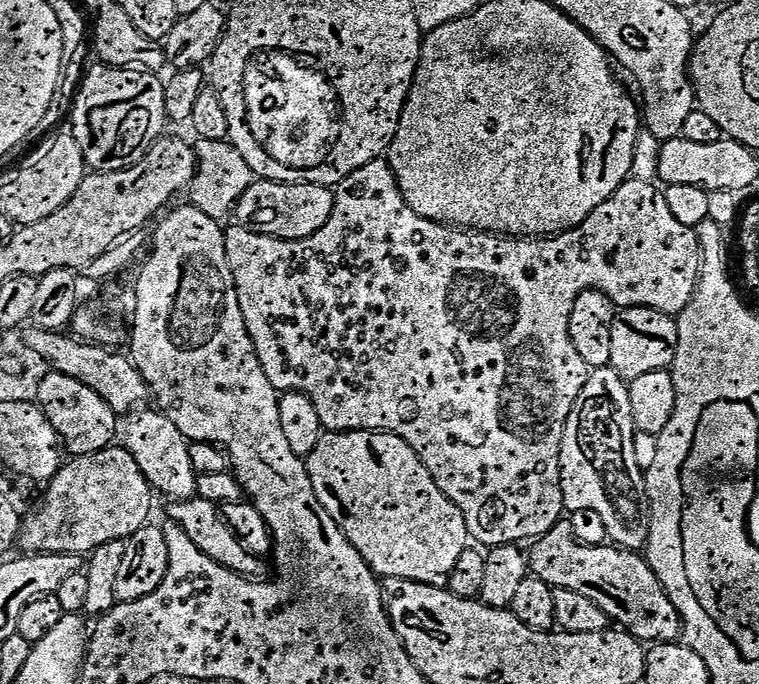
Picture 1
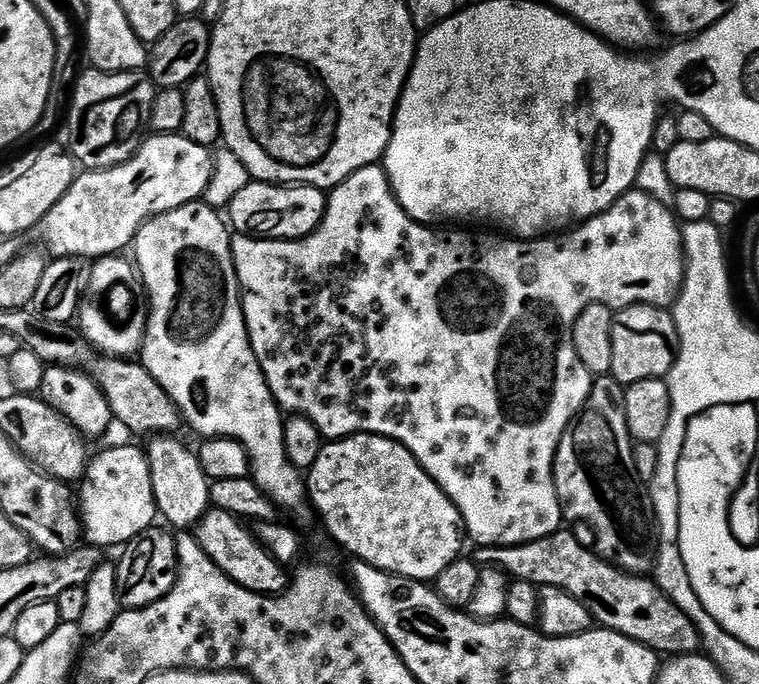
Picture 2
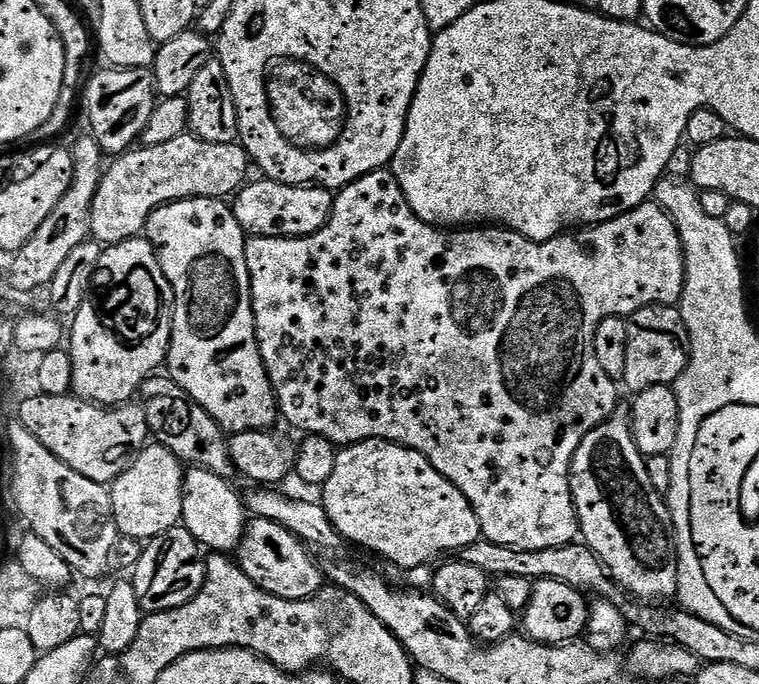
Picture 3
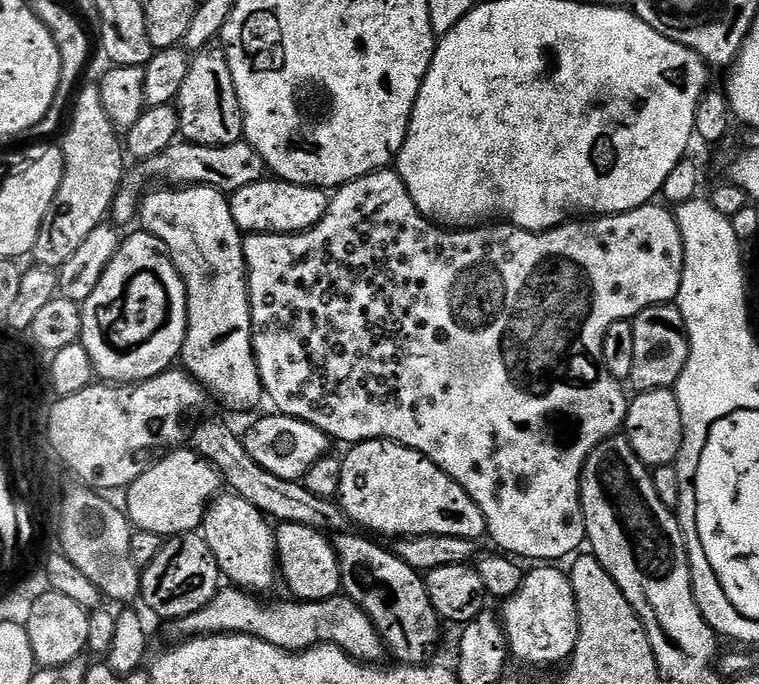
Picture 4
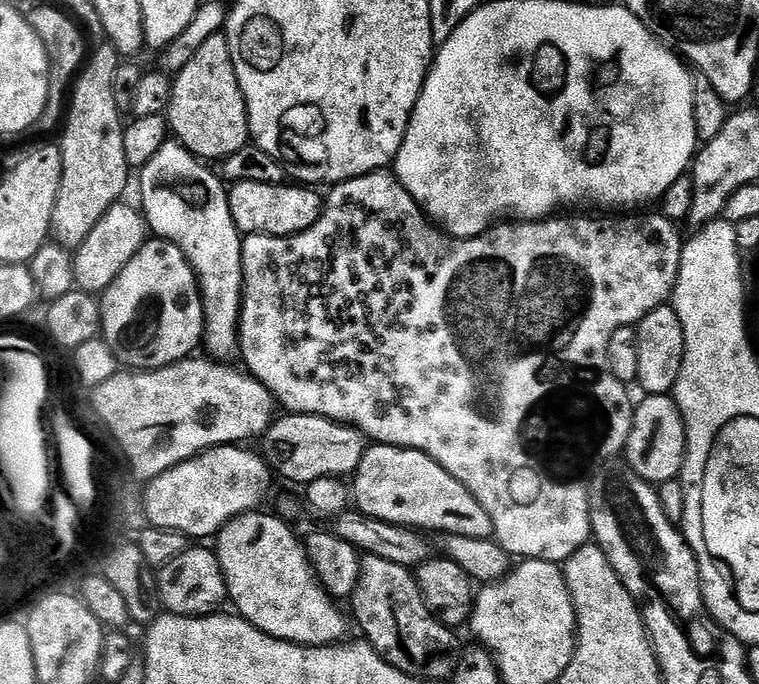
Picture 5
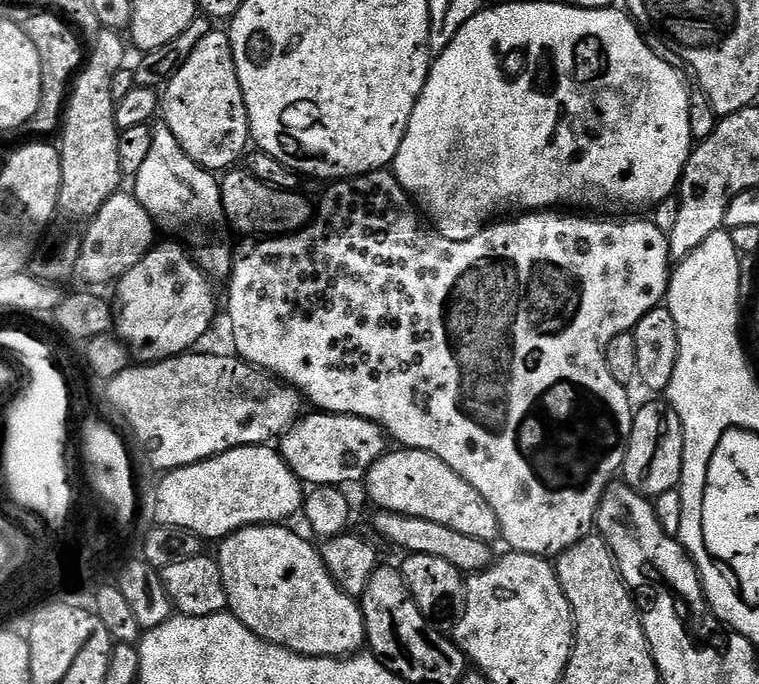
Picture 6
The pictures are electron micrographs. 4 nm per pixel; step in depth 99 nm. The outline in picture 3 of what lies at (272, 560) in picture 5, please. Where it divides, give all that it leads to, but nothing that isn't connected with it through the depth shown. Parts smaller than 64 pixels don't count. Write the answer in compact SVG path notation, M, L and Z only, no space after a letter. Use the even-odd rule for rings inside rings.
M193 467L185 473L183 498L183 531L194 534L194 538L205 549L216 554L232 554L240 547L240 539L248 521L247 509L240 494L236 494L225 477L216 476L203 468Z

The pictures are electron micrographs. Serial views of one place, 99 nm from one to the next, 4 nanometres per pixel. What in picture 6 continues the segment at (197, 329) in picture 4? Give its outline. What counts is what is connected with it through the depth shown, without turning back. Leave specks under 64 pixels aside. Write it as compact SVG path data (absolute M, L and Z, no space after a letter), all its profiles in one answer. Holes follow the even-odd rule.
M160 122L151 129L150 152L142 168L134 177L134 195L149 212L161 229L173 232L190 249L190 255L203 272L213 281L227 281L232 274L234 244L228 241L229 225L226 223L220 180L207 168L198 166L178 146L178 138Z

